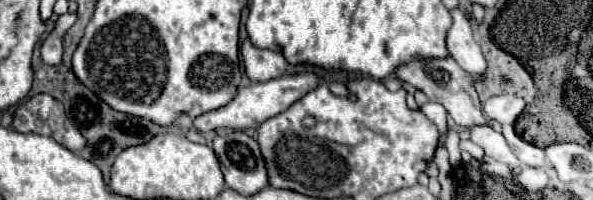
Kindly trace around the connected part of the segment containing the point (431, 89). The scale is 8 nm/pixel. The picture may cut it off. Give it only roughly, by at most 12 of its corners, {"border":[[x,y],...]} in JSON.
{"border":[[452,57],[408,63],[396,75],[444,105],[464,129],[490,125],[472,75]]}

